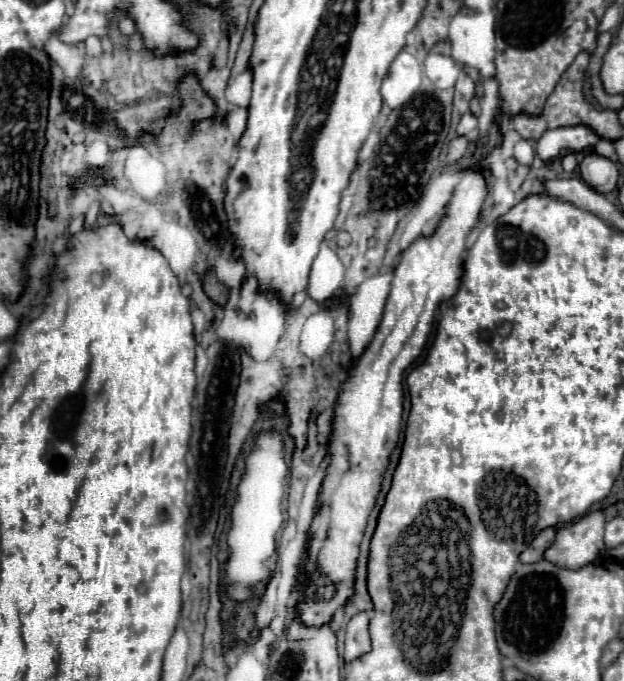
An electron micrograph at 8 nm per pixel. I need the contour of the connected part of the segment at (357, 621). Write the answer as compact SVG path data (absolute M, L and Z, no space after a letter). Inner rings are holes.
M359 612L357 616L351 618L347 624L345 632L345 662L355 660L357 656L363 656L371 650L371 640L369 640L369 614Z

